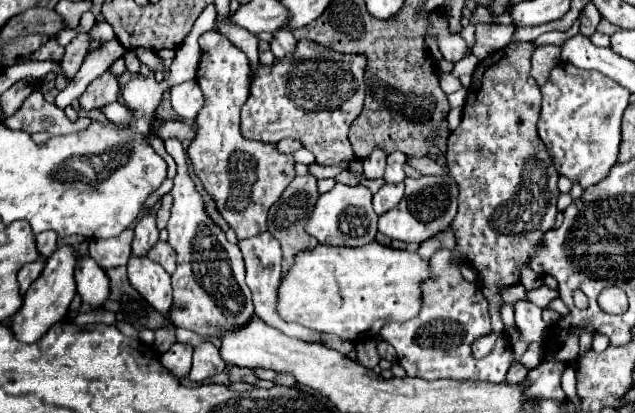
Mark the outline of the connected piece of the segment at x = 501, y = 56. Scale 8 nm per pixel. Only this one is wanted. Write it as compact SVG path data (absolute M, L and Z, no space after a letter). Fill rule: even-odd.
M510 42L504 50L494 52L478 64L472 74L472 84L468 88L468 98L464 104L464 116L460 126L448 138L446 166L460 186L458 196L458 216L450 226L456 236L456 248L452 256L458 264L470 264L478 276L482 294L488 300L488 312L492 318L494 332L477 339L472 344L472 355L483 358L488 355L498 337L503 333L504 324L500 318L500 308L504 300L500 292L508 286L520 284L520 270L528 266L534 250L542 244L544 234L552 230L556 220L556 200L558 200L558 172L554 162L548 156L546 146L542 144L536 124L540 108L540 88L530 76L530 56L534 52L532 44L514 44Z

